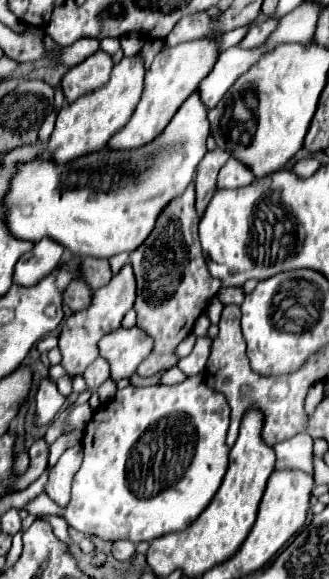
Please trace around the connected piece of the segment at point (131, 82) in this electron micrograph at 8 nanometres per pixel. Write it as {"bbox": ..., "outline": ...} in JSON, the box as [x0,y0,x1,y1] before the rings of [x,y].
{"bbox":[47,54,145,162],"outline":[[[137,54],[135,58],[123,58],[119,64],[113,66],[111,78],[105,86],[85,94],[83,98],[77,98],[75,102],[63,104],[63,108],[57,114],[55,130],[51,134],[51,140],[47,144],[47,150],[51,152],[53,162],[69,162],[77,158],[77,154],[85,154],[85,150],[99,150],[109,142],[109,138],[121,130],[131,114],[135,112],[141,94],[143,94],[143,78],[145,78],[145,66],[143,58]]]}

